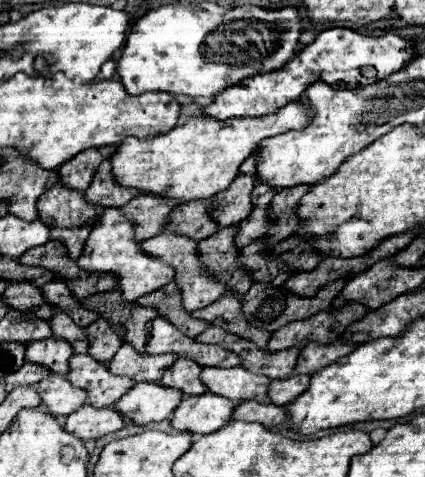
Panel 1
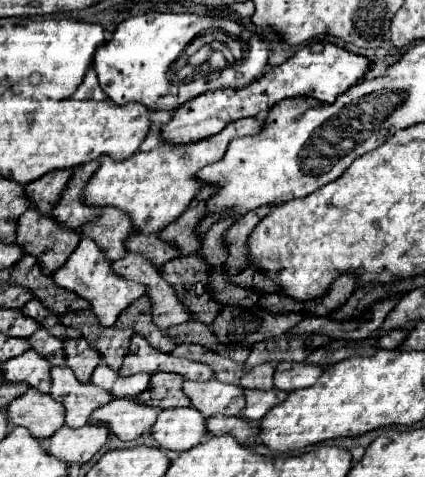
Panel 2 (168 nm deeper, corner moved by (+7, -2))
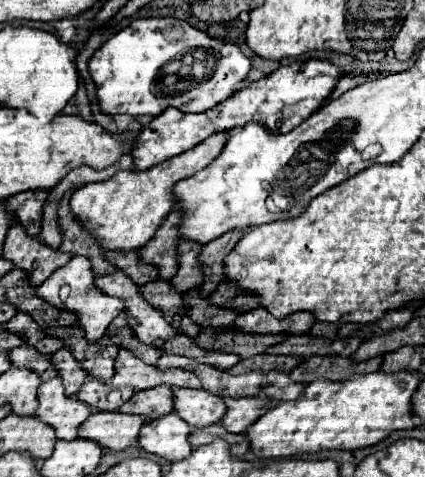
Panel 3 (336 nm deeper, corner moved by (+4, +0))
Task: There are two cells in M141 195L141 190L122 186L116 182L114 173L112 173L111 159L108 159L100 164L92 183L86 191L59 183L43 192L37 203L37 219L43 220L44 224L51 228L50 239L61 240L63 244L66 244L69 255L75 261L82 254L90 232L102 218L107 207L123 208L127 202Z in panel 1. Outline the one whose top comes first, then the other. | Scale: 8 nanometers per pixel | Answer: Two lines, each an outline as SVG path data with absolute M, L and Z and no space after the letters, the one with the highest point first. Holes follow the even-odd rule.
M108 159L100 164L84 195L92 204L123 208L127 202L141 196L142 191L118 184L112 173L111 159Z
M59 183L40 195L37 209L37 219L43 220L44 224L51 228L50 239L61 240L63 244L66 244L69 255L75 261L82 254L90 232L92 232L92 229L94 229L100 218L102 218L107 207L92 204L85 197L84 191Z

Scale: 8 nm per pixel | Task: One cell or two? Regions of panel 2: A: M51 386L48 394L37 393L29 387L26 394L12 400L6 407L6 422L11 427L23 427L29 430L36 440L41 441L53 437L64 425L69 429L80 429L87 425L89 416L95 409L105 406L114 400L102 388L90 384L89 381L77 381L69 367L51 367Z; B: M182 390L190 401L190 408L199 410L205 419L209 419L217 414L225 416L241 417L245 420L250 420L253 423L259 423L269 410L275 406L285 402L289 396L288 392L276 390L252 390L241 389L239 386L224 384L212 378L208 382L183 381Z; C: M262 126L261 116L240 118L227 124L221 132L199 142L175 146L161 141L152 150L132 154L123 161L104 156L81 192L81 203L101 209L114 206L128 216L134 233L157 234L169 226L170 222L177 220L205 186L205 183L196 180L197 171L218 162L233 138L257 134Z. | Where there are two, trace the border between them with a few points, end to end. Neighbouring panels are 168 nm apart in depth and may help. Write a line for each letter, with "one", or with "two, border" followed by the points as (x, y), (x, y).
A: two, border (47, 394), (62, 405), (65, 424)
B: two, border (244, 389), (244, 406), (238, 414), (239, 416)
C: one

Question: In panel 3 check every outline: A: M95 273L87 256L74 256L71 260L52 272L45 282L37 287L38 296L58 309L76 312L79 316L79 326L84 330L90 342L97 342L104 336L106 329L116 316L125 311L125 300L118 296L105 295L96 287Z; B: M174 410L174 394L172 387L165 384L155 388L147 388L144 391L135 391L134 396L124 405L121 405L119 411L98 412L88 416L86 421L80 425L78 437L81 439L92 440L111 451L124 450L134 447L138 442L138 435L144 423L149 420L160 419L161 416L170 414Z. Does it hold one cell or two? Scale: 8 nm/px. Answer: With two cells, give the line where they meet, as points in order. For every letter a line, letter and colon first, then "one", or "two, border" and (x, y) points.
A: one
B: two, border (119, 411), (142, 415), (147, 420)

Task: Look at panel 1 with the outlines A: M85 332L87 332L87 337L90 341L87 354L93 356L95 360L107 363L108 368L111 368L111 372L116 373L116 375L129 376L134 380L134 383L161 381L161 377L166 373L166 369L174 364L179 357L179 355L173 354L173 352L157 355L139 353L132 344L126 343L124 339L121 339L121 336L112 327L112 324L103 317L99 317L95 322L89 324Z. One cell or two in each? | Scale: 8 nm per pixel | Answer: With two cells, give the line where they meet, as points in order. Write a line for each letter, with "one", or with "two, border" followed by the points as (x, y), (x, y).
A: two, border (124, 341), (115, 352), (106, 362)

